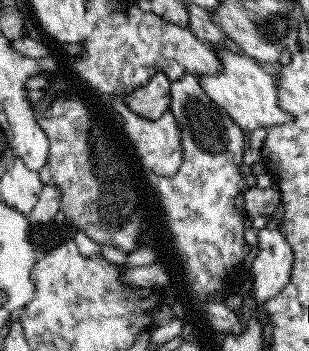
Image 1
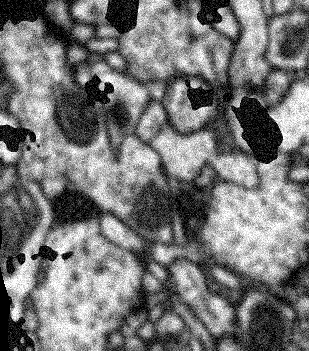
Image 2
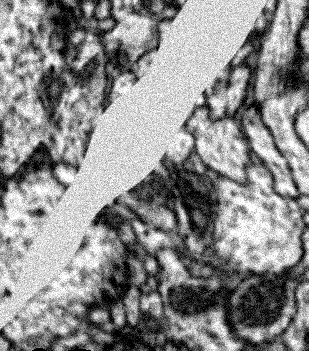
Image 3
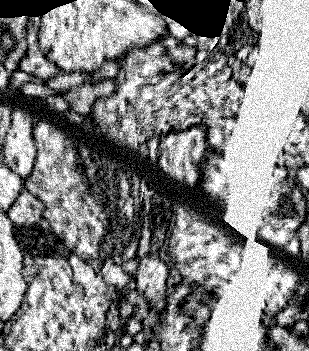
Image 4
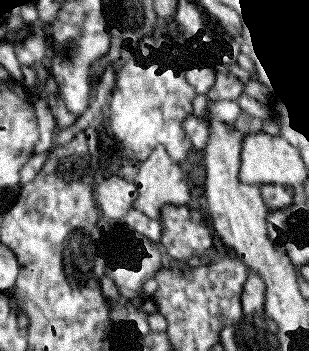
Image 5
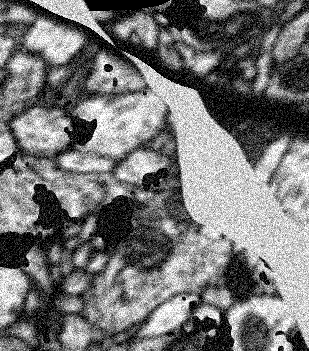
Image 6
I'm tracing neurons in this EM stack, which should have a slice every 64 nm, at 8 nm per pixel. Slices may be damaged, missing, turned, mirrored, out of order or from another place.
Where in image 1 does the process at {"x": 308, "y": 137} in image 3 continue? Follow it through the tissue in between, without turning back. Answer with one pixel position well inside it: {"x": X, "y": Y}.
{"x": 248, "y": 102}

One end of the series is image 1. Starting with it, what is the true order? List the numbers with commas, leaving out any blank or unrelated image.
1, 4, 6, 2, 5, 3

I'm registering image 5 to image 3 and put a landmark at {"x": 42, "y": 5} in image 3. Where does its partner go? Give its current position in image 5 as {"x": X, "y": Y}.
{"x": 104, "y": 345}

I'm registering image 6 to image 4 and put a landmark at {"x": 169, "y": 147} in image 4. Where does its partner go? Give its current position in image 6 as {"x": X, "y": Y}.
{"x": 33, "y": 141}

